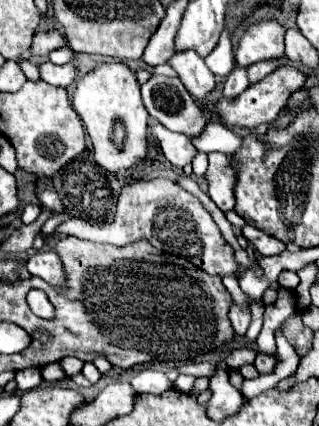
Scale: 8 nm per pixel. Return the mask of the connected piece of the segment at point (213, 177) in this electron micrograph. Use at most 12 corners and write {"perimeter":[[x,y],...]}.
{"perimeter":[[211,152],[209,196],[223,212],[233,210],[231,156]]}

